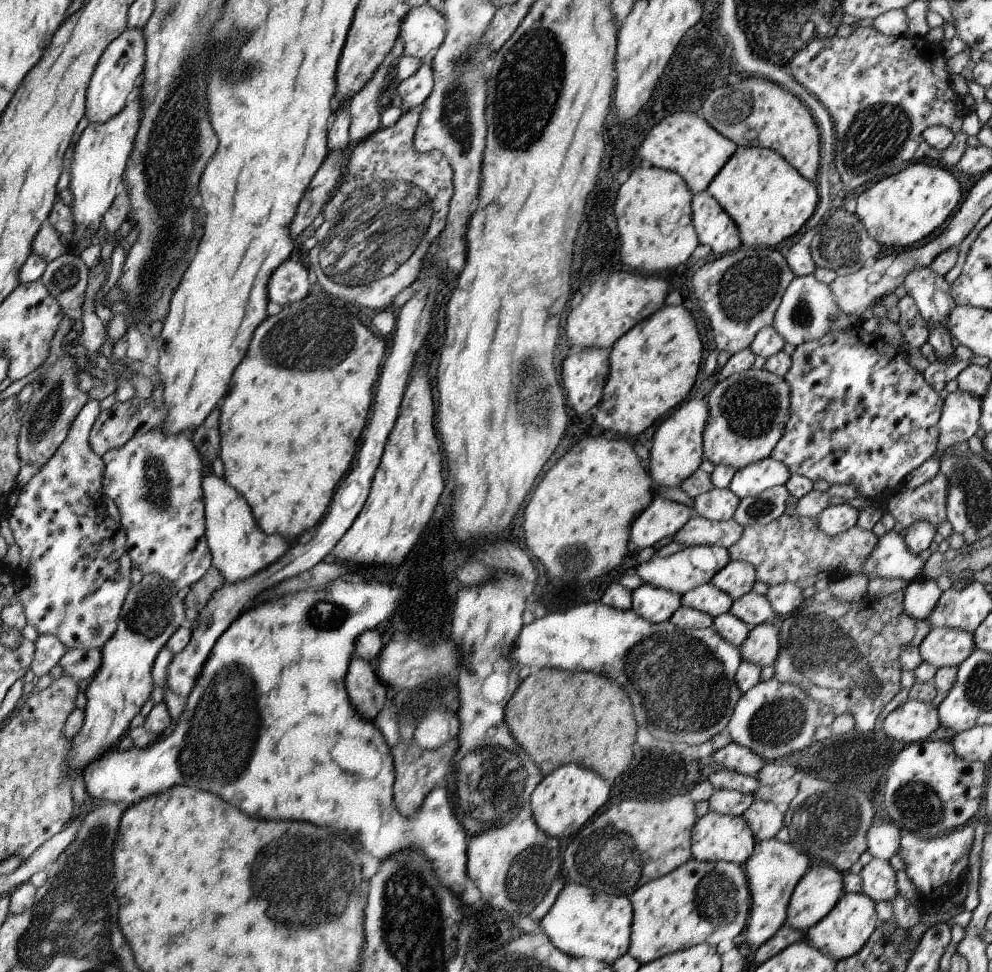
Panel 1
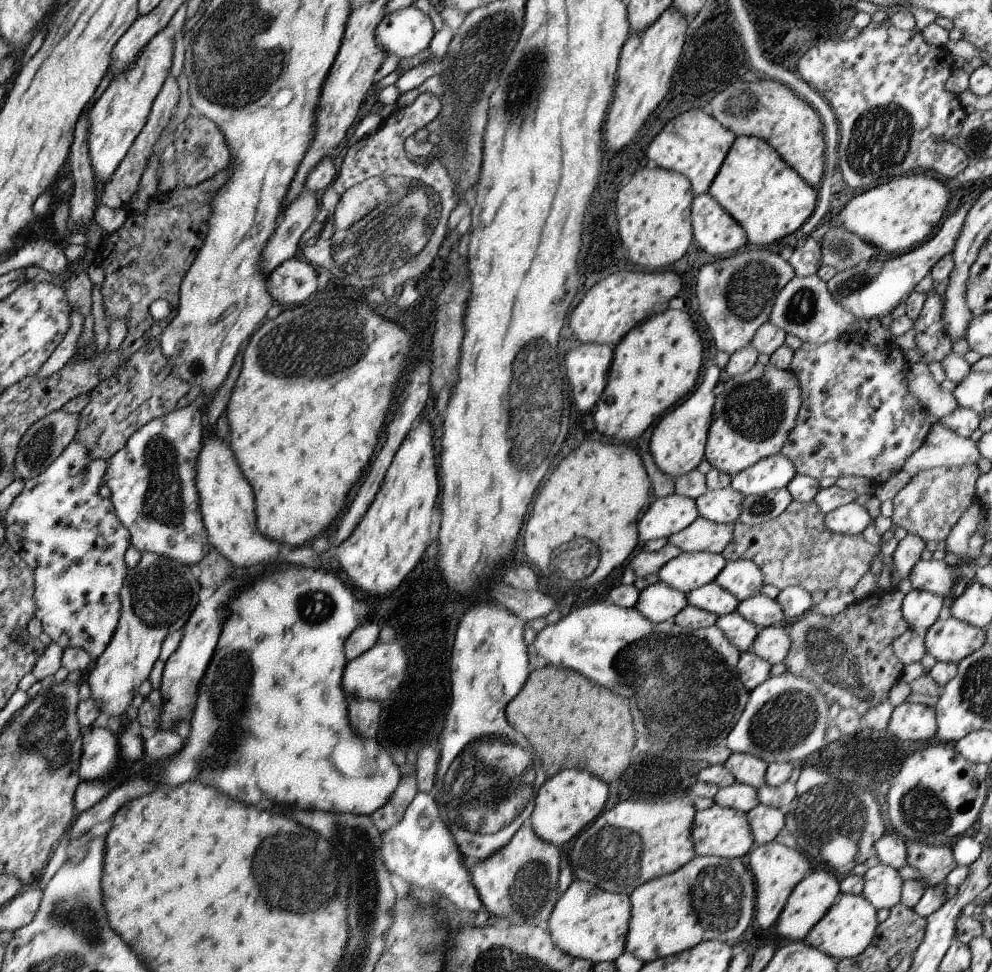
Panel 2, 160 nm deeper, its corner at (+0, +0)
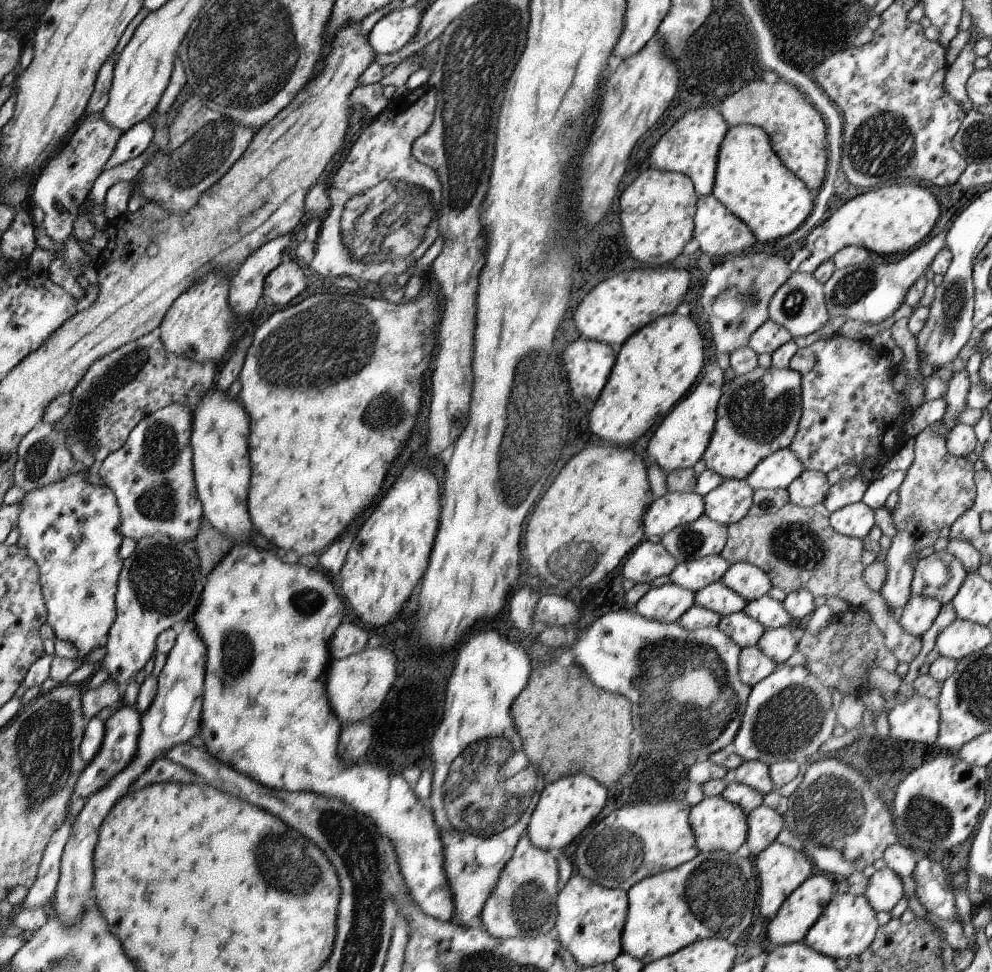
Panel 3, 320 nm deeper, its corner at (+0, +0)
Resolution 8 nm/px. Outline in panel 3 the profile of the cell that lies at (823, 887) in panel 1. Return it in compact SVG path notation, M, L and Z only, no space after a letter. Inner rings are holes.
M814 874L808 877L788 898L782 903L777 913L769 920L767 938L773 946L787 945L804 940L806 933L820 918L824 907L830 902L836 892L836 883L827 874Z

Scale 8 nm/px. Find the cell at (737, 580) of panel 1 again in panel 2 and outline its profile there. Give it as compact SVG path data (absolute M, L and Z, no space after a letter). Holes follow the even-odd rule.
M746 558L728 561L715 581L740 602L760 593L765 585L760 567Z

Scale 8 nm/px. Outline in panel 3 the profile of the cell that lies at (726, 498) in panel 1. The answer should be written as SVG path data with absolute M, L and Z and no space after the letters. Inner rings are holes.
M724 479L720 486L703 496L705 513L726 526L740 522L749 514L753 491L746 479Z

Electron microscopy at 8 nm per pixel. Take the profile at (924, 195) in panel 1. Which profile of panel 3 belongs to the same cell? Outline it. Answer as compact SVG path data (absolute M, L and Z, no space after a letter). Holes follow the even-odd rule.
M916 184L885 185L860 194L843 204L826 220L814 227L806 240L810 256L800 264L799 271L813 273L824 261L848 247L862 247L882 257L906 254L926 239L938 220L938 200L925 187Z

